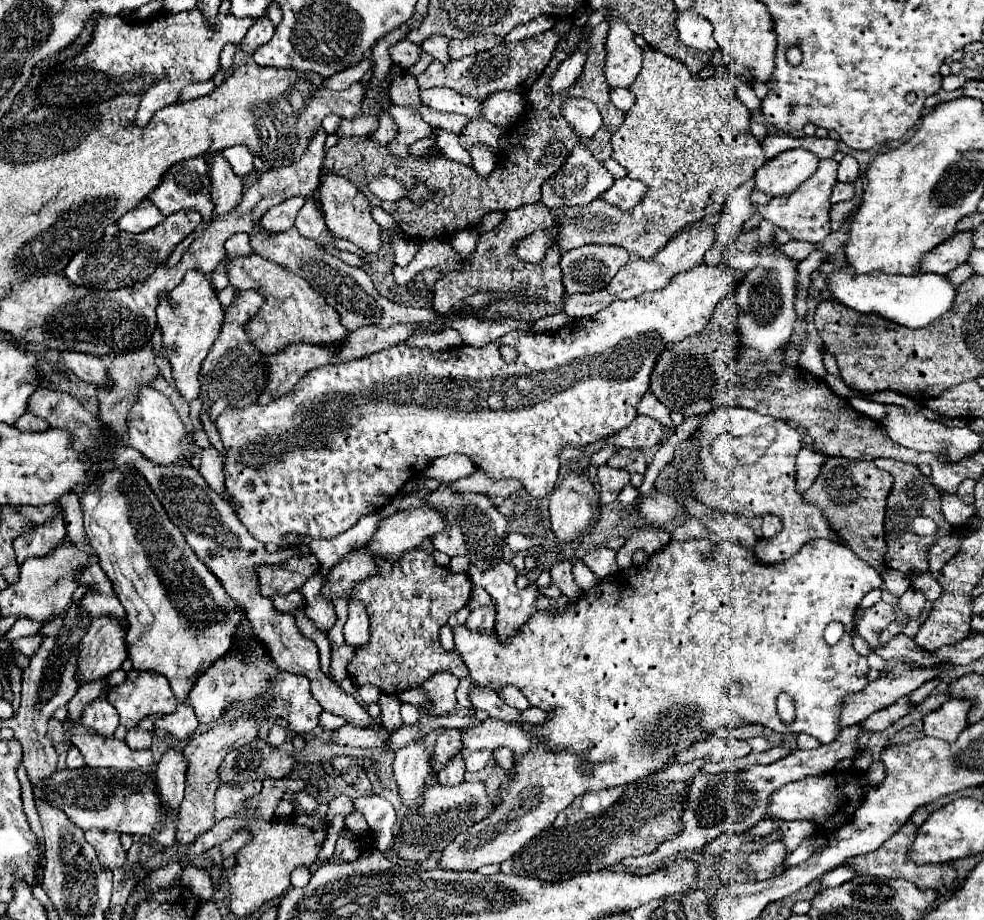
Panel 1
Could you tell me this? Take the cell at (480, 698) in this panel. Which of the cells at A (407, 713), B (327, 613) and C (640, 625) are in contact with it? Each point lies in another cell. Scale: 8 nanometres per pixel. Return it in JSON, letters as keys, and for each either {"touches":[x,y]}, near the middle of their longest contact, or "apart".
{"A":"apart","B":"apart","C":{"touches":[488,688]}}

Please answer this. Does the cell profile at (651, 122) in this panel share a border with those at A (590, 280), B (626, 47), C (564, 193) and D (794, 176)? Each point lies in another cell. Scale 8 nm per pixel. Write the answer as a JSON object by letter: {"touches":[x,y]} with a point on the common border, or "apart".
{"A":{"touches":[601,244]},"B":{"touches":[639,70]},"C":{"touches":[577,206]},"D":{"touches":[758,167]}}

